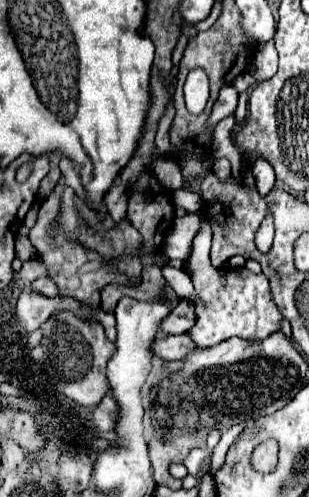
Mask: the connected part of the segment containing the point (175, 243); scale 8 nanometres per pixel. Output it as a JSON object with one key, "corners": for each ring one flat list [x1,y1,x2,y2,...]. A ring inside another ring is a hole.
{"corners":[[195,213,183,217,176,217,170,233,164,241,164,251,170,259,186,259,192,249,192,239,200,229,200,218]]}

